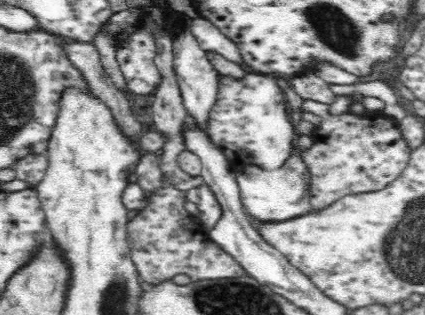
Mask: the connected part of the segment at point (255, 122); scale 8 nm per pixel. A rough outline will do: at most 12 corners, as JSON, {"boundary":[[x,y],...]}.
{"boundary":[[221,76],[207,136],[280,169],[296,148],[276,80]]}

